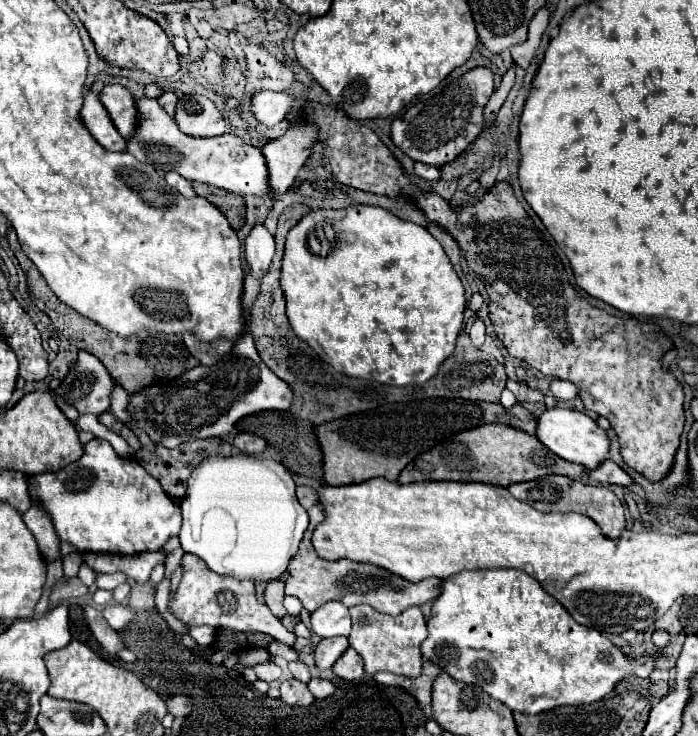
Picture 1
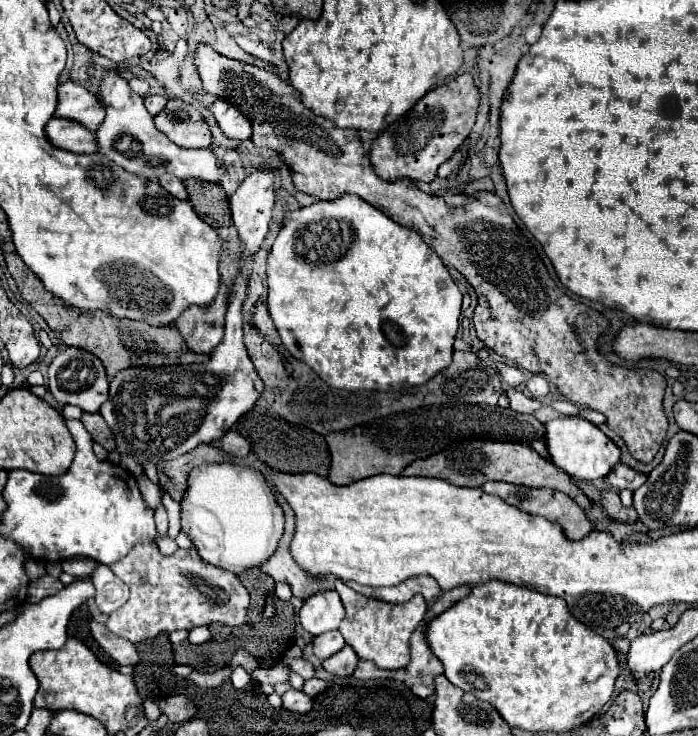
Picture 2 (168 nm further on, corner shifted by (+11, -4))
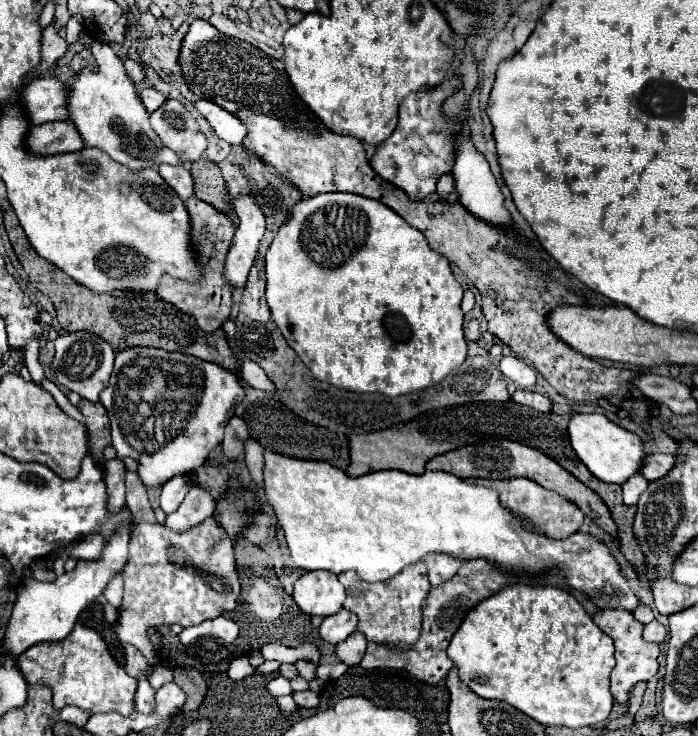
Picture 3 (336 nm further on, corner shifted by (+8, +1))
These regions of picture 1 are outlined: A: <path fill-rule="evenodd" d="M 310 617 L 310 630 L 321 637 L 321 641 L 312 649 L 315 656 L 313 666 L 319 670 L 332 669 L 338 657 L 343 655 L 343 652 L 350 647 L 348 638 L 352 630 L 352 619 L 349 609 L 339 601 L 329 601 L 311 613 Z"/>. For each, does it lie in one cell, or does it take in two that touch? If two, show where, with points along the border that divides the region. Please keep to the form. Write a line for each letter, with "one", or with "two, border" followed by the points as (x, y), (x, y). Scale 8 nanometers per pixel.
A: two, border (348, 637), (338, 635), (321, 639)

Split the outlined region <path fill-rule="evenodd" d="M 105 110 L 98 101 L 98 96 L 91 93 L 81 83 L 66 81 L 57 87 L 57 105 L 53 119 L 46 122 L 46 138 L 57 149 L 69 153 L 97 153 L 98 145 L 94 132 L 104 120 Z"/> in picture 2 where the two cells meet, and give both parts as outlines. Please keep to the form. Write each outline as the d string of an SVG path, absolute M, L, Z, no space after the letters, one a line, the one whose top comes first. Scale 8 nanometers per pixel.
M66 81L57 87L57 105L53 117L69 119L95 132L104 120L105 110L98 96L81 83Z
M53 117L46 122L44 131L48 141L57 149L79 154L97 153L94 132L74 121Z

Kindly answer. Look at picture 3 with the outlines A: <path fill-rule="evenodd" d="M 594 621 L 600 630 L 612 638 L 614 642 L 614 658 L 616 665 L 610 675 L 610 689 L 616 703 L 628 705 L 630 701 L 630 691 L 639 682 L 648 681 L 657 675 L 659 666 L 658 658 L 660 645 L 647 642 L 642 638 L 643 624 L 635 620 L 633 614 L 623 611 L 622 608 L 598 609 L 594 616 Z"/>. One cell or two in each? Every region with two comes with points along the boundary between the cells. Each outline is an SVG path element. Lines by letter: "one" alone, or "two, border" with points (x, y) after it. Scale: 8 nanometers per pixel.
A: one

